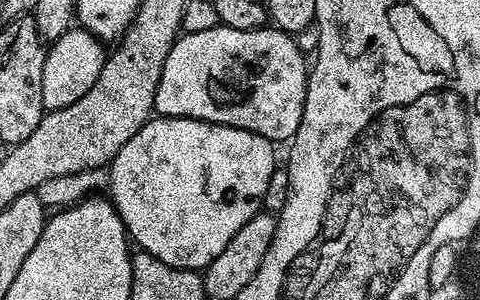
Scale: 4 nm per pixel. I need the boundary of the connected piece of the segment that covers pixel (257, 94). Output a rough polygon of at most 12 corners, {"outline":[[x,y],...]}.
{"outline":[[274,27],[183,33],[160,117],[287,143],[309,61]]}

